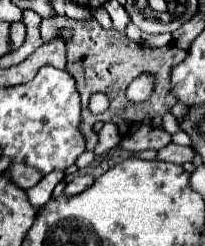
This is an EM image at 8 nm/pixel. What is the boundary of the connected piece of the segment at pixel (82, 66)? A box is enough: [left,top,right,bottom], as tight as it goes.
[40,16,186,136]

